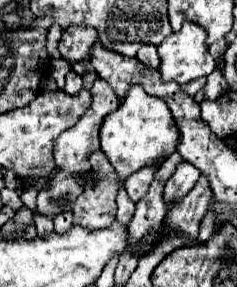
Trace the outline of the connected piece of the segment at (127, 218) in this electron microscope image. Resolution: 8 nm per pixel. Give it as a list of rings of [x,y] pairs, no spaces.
[[[132,85],[126,97],[120,101],[118,111],[112,111],[104,117],[100,127],[100,139],[102,139],[102,151],[106,153],[106,157],[110,159],[122,181],[122,187],[116,198],[115,219],[125,226],[130,223],[135,211],[135,203],[131,201],[123,185],[126,177],[144,165],[160,165],[170,153],[176,151],[180,135],[168,105],[162,99],[148,95],[142,85]]]

